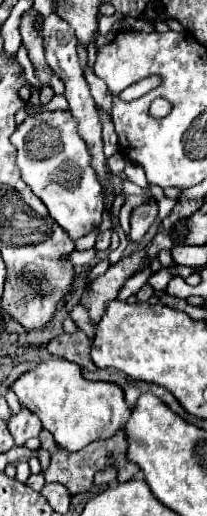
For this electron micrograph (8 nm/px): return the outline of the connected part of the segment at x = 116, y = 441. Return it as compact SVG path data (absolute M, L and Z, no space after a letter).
M48 430L40 432L40 440L42 440L42 448L48 450L48 454L50 454L50 468L44 472L46 482L60 482L70 490L70 494L80 494L80 492L88 490L92 486L94 474L108 466L114 466L118 470L118 482L128 482L138 472L138 466L134 466L132 462L126 462L126 440L124 440L122 430L118 430L112 438L90 442L86 448L82 448L78 452L68 452L68 450L60 448Z

